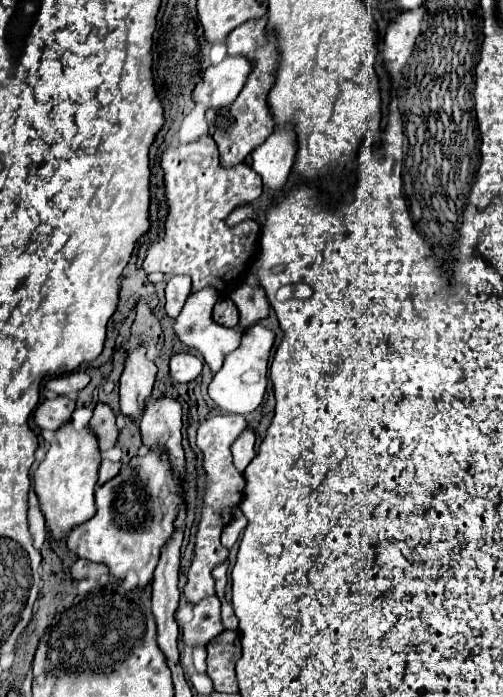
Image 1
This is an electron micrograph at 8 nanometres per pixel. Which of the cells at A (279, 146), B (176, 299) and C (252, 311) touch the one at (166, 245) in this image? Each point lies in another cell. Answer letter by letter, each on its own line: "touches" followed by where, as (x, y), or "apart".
A: touches (257, 174)
B: touches (189, 278)
C: touches (235, 287)

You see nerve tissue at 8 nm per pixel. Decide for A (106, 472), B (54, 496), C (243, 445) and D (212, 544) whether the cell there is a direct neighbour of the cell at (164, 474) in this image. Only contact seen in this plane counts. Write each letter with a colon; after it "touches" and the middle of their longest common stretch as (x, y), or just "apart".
A: touches (113, 477)
B: touches (91, 517)
C: apart
D: apart

